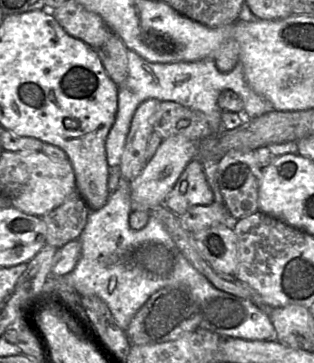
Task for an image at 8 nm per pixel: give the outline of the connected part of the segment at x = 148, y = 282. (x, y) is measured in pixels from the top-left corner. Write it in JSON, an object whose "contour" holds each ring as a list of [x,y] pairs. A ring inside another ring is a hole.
{"contour":[[[121,176],[118,188],[109,195],[106,204],[99,210],[89,212],[87,224],[79,237],[82,247],[81,258],[74,270],[68,274],[68,284],[80,295],[95,295],[102,299],[118,326],[126,331],[135,314],[155,292],[168,286],[186,286],[199,305],[201,313],[200,328],[216,333],[222,338],[268,341],[275,337],[275,327],[268,312],[261,304],[214,287],[183,256],[157,218],[150,216],[144,228],[133,230],[129,225],[129,216],[132,210],[134,210],[134,202],[130,182],[124,180]]]}

